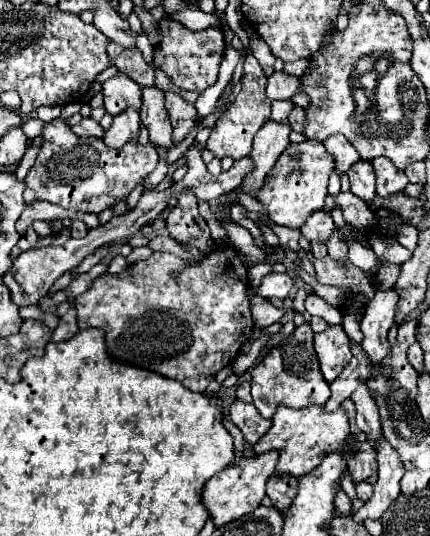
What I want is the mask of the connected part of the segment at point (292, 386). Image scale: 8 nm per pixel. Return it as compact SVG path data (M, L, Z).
M309 323L299 325L291 335L293 337L287 343L271 347L269 355L251 371L253 405L257 407L259 415L265 419L271 419L279 405L285 405L291 409L305 409L311 405L321 407L331 395L329 383L323 379L319 371L319 361L313 349L313 331Z

